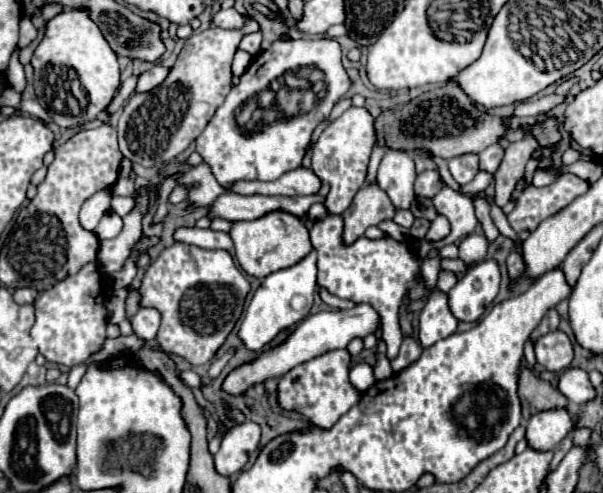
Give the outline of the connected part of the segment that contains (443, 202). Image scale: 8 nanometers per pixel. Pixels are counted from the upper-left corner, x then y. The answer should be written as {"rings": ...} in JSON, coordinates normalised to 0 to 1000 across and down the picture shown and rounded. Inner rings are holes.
{"rings":[[[738,377],[721,402],[718,402],[718,418],[723,428],[743,442],[748,458],[745,479],[738,479],[735,487],[715,491],[715,487],[692,487],[688,491],[688,511],[698,511],[698,523],[708,519],[708,511],[715,503],[735,503],[735,499],[748,493],[756,493],[765,483],[784,473],[789,465],[794,446],[788,442],[788,426],[784,414],[774,398],[758,394],[751,381]]]}

